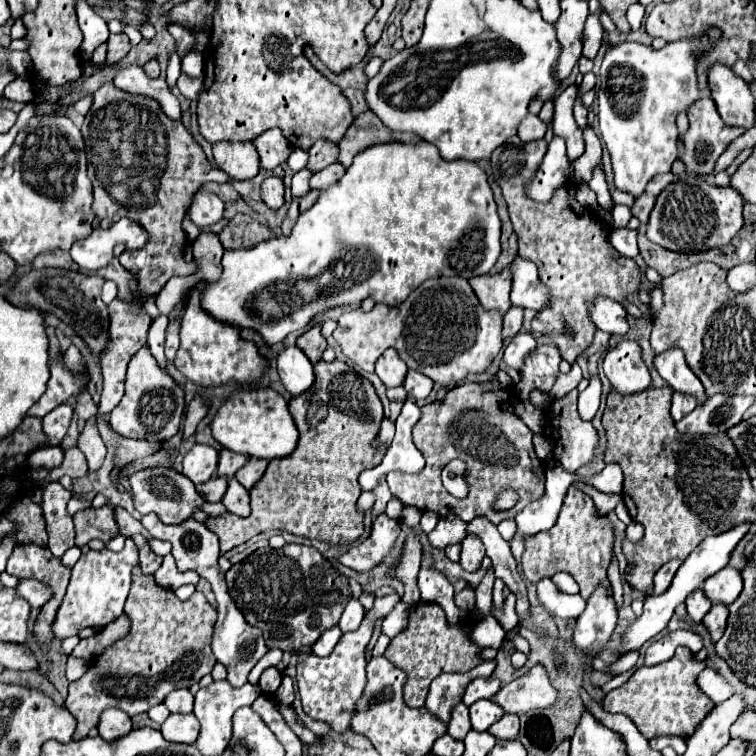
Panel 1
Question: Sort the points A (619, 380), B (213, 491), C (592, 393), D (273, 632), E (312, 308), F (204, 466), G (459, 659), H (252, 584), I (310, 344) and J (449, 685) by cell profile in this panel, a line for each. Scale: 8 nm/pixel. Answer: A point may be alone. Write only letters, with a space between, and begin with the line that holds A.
A
B
C
D H
E
F
G
I
J

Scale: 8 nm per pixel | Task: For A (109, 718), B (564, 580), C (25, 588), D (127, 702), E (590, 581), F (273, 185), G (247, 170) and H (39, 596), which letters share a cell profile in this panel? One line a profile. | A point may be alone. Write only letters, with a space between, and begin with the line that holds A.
A
B
C H
D
E
F
G

